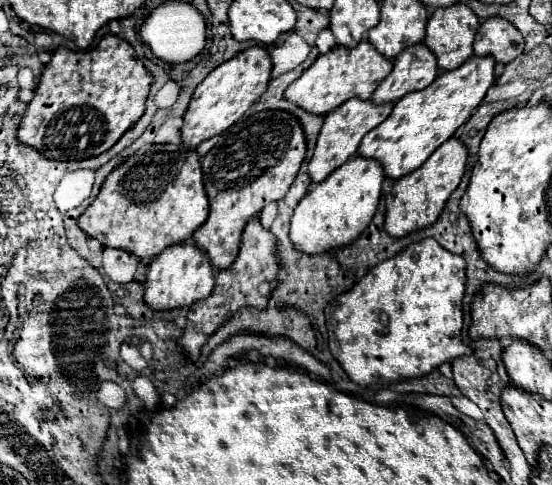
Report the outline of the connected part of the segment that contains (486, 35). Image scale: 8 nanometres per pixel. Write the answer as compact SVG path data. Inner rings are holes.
M492 17L480 25L474 39L476 57L494 57L496 63L510 63L524 51L524 39L520 31L504 21L502 17Z

